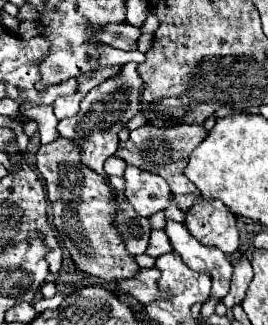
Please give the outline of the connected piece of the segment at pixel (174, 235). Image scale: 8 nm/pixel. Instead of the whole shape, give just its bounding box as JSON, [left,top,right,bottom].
[166,220,232,300]

